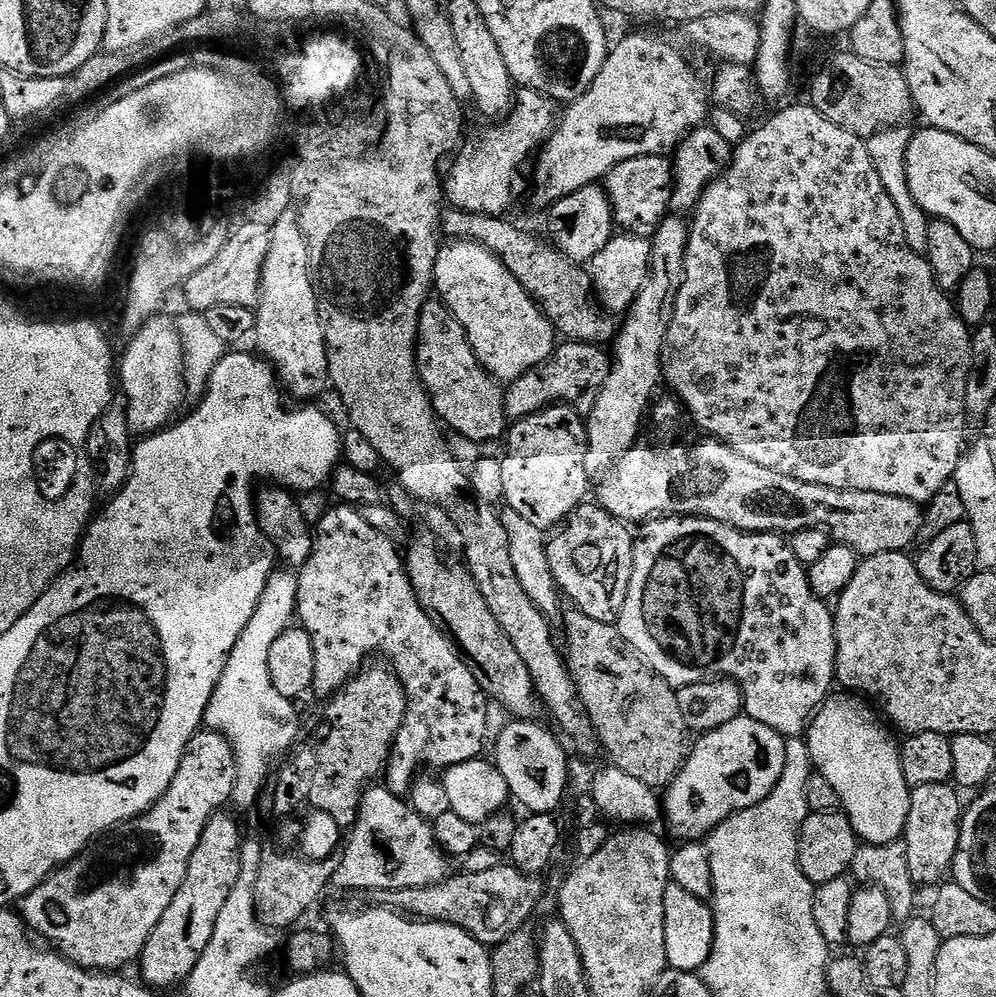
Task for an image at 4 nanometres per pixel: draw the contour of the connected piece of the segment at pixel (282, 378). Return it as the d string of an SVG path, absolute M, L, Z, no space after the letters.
M285 214L270 228L270 246L262 266L260 303L256 305L255 351L272 365L277 381L296 402L312 402L329 387L328 355L308 269L308 247L295 215Z

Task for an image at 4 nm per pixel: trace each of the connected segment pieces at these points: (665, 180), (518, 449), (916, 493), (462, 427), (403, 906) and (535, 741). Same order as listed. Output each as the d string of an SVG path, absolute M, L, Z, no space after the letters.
M667 155L643 156L618 162L606 177L606 191L612 202L616 223L625 233L651 237L663 220L667 220L672 207L674 164Z
M552 405L515 421L506 432L506 454L501 457L505 505L545 532L559 527L587 499L590 481L586 474L588 430L585 419L568 405Z
M811 103L792 104L789 108L774 113L761 128L753 127L748 135L744 137L743 142L735 145L731 164L700 195L700 203L692 218L688 234L688 249L684 251L684 281L678 290L674 314L670 318L670 330L666 330L664 349L660 359L660 371L663 383L672 387L673 393L671 392L671 395L683 405L687 415L689 412L696 419L697 426L704 431L704 434L719 440L721 444L729 444L734 450L738 450L738 454L758 462L758 466L766 466L778 474L798 478L798 482L810 482L818 486L830 486L831 488L841 488L851 492L890 494L926 506L947 484L953 483L958 470L958 462L966 451L964 435L967 434L968 427L970 427L968 411L966 410L966 382L972 365L973 329L964 323L964 319L956 311L953 297L949 293L943 292L938 286L938 282L934 278L934 270L928 265L927 255L915 252L915 250L908 247L906 230L902 226L898 206L894 206L894 198L890 198L890 194L886 194L886 186L882 186L882 178L874 166L868 144L858 139L854 134L842 130L842 126L834 126L834 122L830 122L830 118L822 118L822 114L818 114L818 110L812 107Z
M428 302L421 309L416 334L416 369L432 400L432 409L451 431L464 434L481 446L487 445L487 440L500 440L506 432L501 385L480 365L468 336L452 313L443 303L435 303Z
M501 862L492 870L480 874L461 871L460 876L449 875L447 880L430 886L410 886L410 890L387 893L387 907L414 920L442 922L466 930L478 943L495 946L506 942L510 934L521 931L536 912L544 896L540 876L522 874L511 864Z
M509 721L500 732L496 742L496 756L494 763L503 777L506 778L511 797L516 799L529 813L546 813L557 811L557 807L564 798L568 786L568 758L563 746L557 738L537 721Z

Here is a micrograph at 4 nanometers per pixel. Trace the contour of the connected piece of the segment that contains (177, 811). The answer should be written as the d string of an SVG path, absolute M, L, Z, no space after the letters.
M211 730L197 732L195 738L188 743L178 774L174 774L174 782L170 782L166 794L162 794L160 801L149 812L135 816L133 820L127 820L125 824L116 825L111 832L99 837L98 842L78 853L69 864L63 864L51 876L47 876L29 896L25 896L23 900L19 901L19 915L23 916L25 924L37 937L45 936L46 939L52 940L48 941L51 947L61 956L65 956L71 964L77 964L79 968L91 968L98 972L116 972L124 970L131 960L132 963L139 961L150 934L154 934L154 926L158 926L158 922L162 922L162 914L166 914L170 902L174 902L174 894L178 894L178 890L186 878L186 866L190 866L190 854L194 854L194 846L198 846L198 838L202 838L202 830L206 830L206 822L210 822L210 818L231 801L235 785L236 763L231 742L222 734Z

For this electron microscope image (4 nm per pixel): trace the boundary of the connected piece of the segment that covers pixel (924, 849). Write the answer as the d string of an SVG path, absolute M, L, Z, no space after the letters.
M951 783L918 784L912 788L910 814L902 839L910 862L910 878L917 886L939 885L952 871L952 863L960 851L962 804L960 808L959 795L961 793Z

